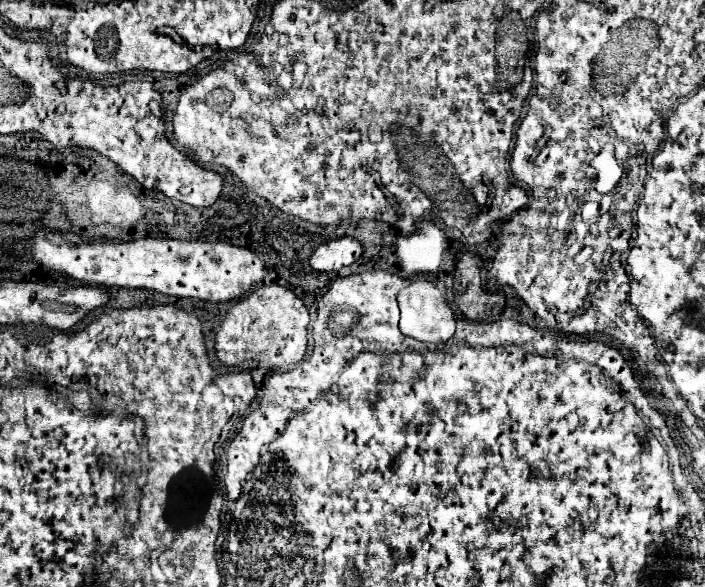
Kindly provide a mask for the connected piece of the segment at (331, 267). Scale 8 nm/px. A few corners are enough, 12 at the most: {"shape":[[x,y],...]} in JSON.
{"shape":[[342,236],[310,256],[316,272],[330,274],[362,254],[360,242]]}

